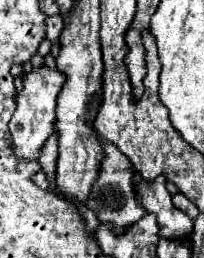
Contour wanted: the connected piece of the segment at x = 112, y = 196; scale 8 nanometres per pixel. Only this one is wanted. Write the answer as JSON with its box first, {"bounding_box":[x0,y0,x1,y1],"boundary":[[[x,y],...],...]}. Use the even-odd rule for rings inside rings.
{"bounding_box":[88,141,144,231],"boundary":[[[104,141],[104,175],[100,175],[100,183],[96,183],[96,187],[92,187],[92,199],[88,201],[88,207],[98,215],[98,219],[110,221],[114,225],[116,231],[122,231],[124,227],[128,227],[130,223],[136,223],[136,219],[140,219],[144,215],[144,209],[136,203],[136,197],[132,195],[132,175],[128,175],[128,171],[132,171],[132,163],[126,159],[126,155],[116,147],[110,145],[108,141]]]}

